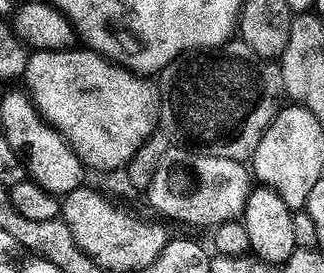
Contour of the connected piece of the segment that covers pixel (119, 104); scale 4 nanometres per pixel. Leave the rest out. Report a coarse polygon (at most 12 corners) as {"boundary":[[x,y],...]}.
{"boundary":[[89,48],[33,51],[34,107],[91,171],[159,129],[157,85]]}

